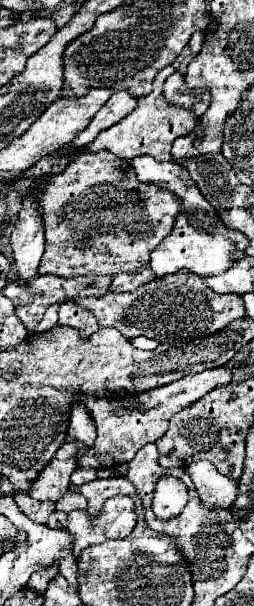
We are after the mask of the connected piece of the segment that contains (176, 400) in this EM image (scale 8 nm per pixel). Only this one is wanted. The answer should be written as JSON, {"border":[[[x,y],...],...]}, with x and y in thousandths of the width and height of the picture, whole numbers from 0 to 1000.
{"border":[[[858,606],[858,609],[819,609],[795,616],[701,625],[622,642],[567,645],[559,652],[496,652],[496,645],[480,645],[465,658],[323,658],[323,665],[339,668],[346,682],[362,685],[378,698],[386,721],[370,734],[339,738],[323,754],[307,754],[307,771],[457,774],[465,767],[512,761],[535,751],[535,744],[559,741],[575,731],[622,728],[654,715],[661,695],[685,682],[748,672],[756,665],[795,658],[819,645],[866,635],[898,635],[906,629],[913,629],[913,616],[882,606]]]}

